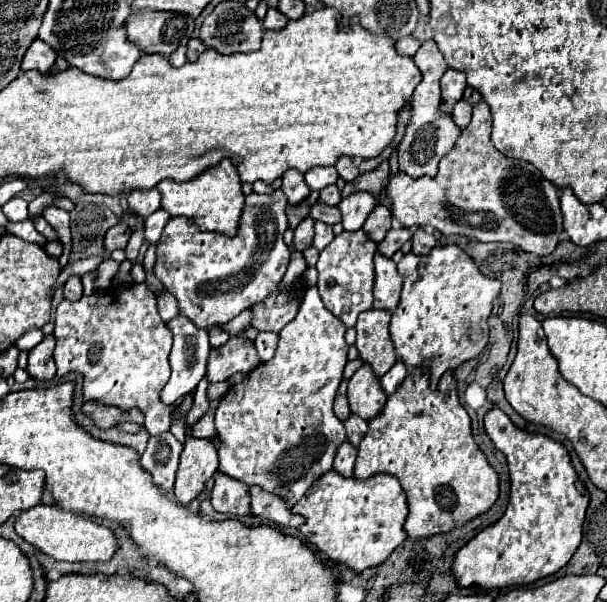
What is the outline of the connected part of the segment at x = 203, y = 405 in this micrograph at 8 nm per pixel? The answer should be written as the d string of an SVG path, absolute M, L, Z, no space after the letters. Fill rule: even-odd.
M203 378L203 380L199 382L199 386L195 388L195 394L193 394L193 406L191 406L191 410L187 412L187 416L185 416L185 426L193 426L201 416L207 414L207 410L209 410L207 386L209 386L209 382L207 382L207 378Z

